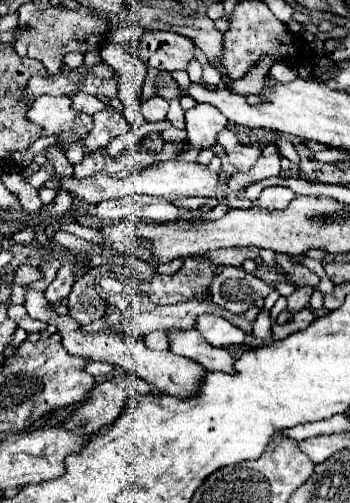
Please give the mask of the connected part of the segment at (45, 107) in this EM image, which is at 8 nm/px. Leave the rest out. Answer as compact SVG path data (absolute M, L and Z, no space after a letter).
M39 96L27 118L43 128L43 136L61 134L61 142L73 142L93 128L89 114L73 110L73 96Z

